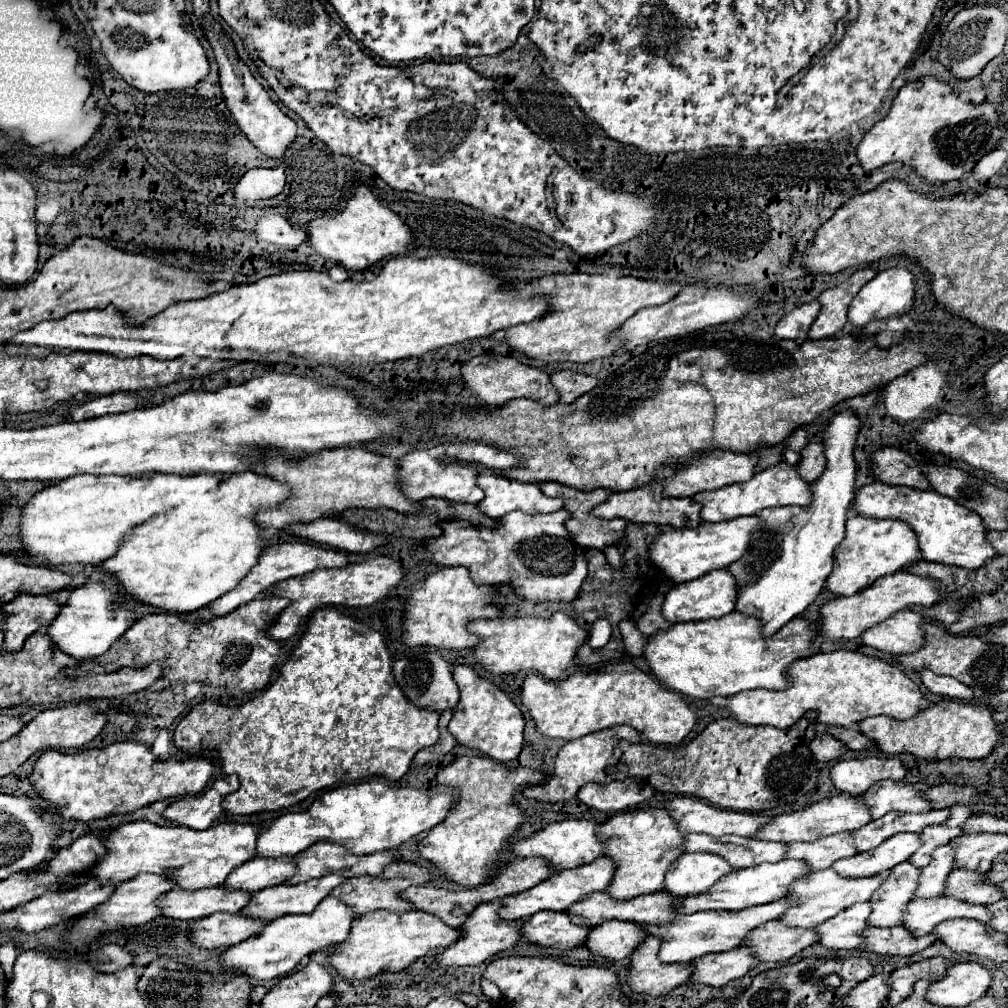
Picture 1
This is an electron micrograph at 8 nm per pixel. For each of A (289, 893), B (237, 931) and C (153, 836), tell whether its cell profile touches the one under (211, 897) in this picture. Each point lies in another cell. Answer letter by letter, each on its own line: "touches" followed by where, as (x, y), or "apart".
A: touches (248, 903)
B: touches (214, 913)
C: touches (199, 888)

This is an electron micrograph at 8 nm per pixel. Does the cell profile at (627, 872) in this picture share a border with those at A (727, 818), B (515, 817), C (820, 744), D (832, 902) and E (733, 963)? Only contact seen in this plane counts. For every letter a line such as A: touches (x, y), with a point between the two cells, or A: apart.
A: touches (675, 819)
B: apart
C: apart
D: apart
E: apart

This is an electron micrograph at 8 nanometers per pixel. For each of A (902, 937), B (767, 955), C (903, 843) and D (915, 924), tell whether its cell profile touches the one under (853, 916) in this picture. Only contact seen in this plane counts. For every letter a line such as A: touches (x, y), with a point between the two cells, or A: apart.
A: touches (864, 937)
B: touches (818, 932)
C: apart
D: apart

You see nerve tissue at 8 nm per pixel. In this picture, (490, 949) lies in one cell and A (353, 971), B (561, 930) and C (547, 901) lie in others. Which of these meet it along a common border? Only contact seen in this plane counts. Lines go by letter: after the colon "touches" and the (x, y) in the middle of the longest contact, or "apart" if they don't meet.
A: touches (455, 942)
B: touches (521, 929)
C: touches (507, 918)

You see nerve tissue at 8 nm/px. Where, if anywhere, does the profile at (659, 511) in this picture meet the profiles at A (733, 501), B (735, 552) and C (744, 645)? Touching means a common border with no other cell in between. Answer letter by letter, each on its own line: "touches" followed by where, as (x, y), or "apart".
A: touches (700, 507)
B: touches (684, 527)
C: apart

